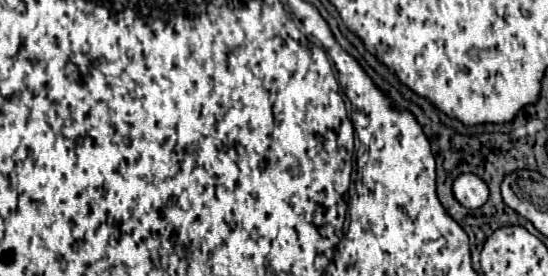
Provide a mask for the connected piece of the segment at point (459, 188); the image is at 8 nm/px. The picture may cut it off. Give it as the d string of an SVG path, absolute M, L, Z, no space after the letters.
M459 174L453 180L453 196L465 208L481 208L487 202L487 184L475 174Z

